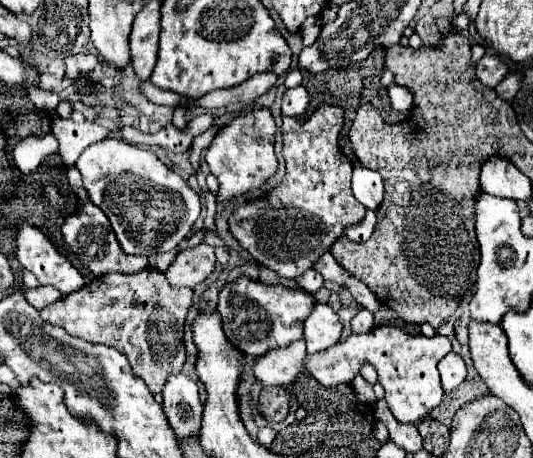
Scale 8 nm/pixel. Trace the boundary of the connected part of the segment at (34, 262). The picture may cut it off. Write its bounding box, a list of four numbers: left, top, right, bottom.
[16,222,84,296]

